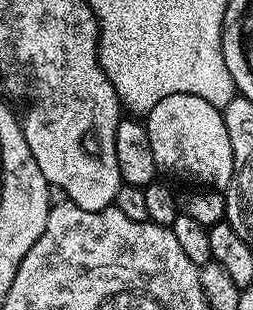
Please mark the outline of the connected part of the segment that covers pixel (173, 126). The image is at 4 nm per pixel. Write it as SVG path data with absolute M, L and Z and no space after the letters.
M172 93L145 115L144 122L159 172L191 179L206 189L226 189L233 184L232 141L228 141L226 117L219 107L192 93Z

